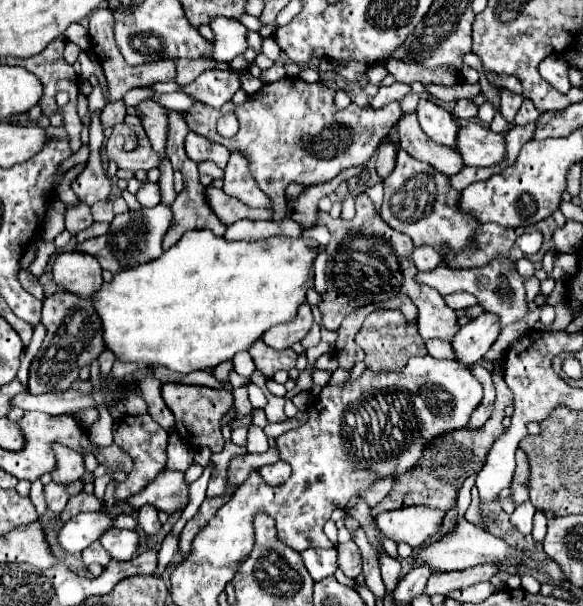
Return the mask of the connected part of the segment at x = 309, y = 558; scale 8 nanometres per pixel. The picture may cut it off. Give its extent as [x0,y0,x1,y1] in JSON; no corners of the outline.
[301,549,337,581]

